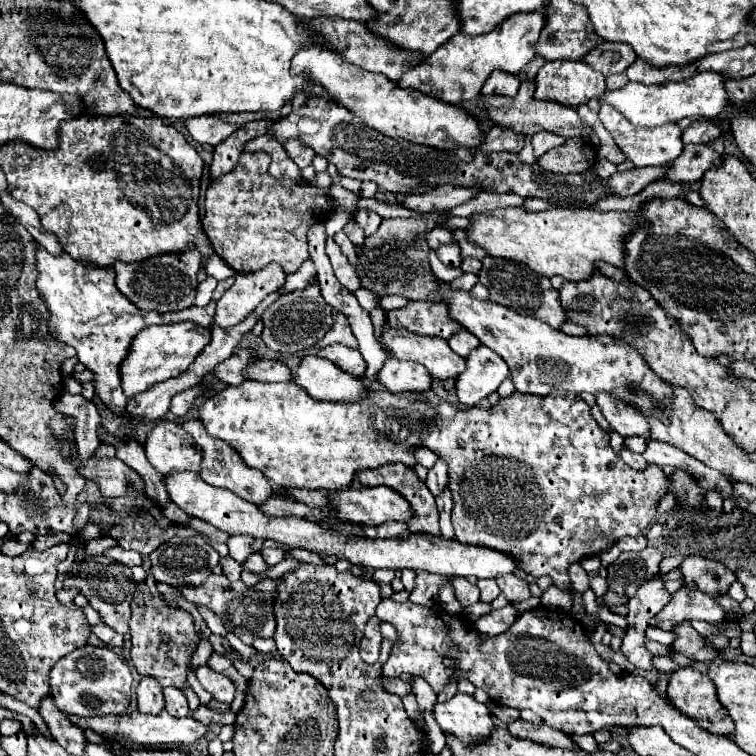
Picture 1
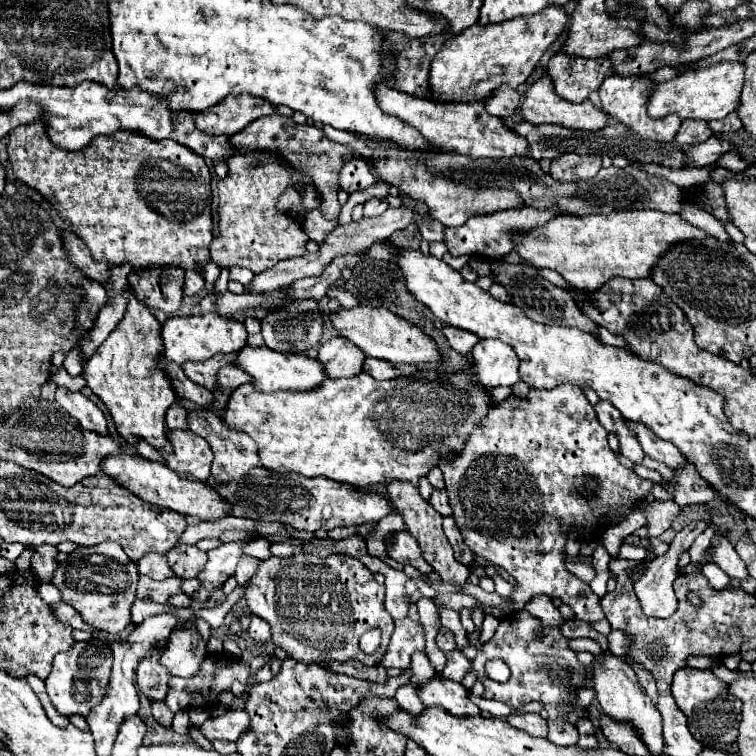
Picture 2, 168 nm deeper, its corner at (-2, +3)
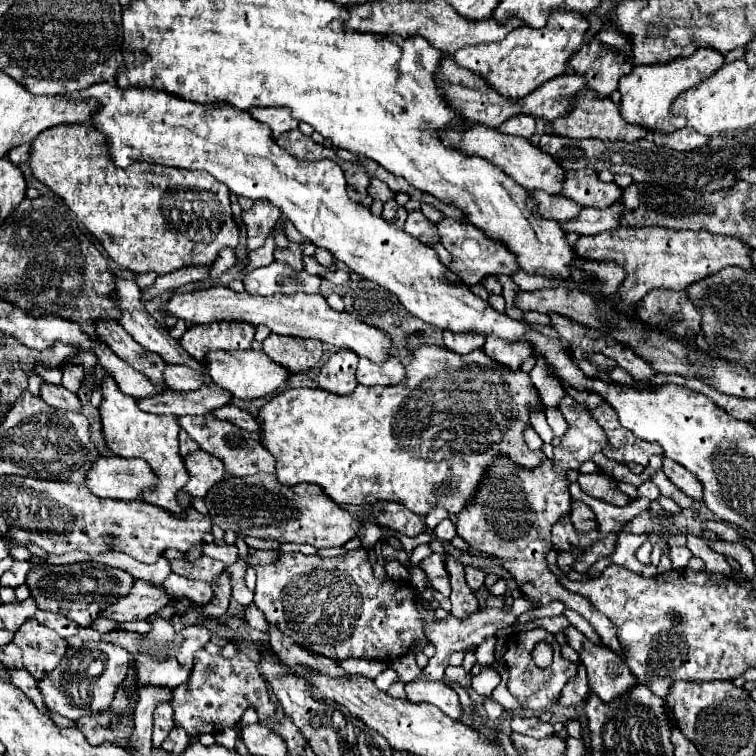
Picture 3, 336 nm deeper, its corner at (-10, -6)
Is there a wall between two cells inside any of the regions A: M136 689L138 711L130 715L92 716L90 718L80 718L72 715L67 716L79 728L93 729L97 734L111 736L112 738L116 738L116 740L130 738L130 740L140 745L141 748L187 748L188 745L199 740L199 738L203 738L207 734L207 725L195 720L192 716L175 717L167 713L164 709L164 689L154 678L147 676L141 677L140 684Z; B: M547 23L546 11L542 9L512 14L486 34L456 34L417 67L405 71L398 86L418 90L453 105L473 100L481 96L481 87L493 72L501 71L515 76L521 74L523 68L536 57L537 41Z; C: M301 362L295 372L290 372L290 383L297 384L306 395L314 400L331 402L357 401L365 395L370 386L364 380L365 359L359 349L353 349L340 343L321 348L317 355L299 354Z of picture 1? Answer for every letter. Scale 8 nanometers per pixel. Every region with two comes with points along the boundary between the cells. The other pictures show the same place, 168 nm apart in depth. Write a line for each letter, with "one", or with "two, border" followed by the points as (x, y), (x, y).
A: two, border (164, 709), (161, 713), (154, 715), (138, 711)
B: one
C: two, border (317, 355), (330, 360), (350, 375), (363, 379)

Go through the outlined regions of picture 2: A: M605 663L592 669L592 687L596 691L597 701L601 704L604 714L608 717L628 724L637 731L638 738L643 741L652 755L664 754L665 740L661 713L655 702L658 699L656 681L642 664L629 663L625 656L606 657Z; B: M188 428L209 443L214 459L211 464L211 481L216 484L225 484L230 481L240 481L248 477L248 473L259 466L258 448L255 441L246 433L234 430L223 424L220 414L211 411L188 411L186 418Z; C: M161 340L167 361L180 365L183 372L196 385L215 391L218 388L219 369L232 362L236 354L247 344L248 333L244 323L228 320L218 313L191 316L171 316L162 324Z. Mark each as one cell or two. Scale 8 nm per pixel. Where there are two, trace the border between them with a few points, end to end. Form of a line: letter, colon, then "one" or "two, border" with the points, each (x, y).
A: two, border (633, 663), (632, 667), (640, 686), (654, 702)
B: one
C: two, border (238, 351), (213, 355), (202, 361), (187, 361), (181, 365)

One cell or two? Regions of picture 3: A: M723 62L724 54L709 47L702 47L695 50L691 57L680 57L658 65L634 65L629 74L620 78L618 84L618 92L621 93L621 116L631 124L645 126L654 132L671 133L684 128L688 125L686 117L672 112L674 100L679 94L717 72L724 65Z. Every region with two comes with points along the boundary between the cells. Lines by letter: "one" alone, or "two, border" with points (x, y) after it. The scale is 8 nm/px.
A: one

